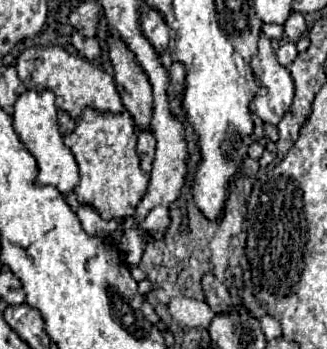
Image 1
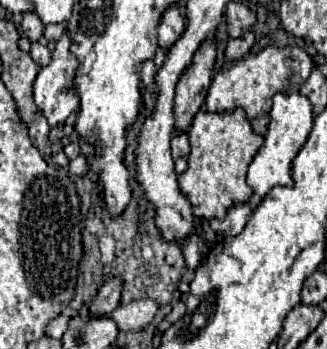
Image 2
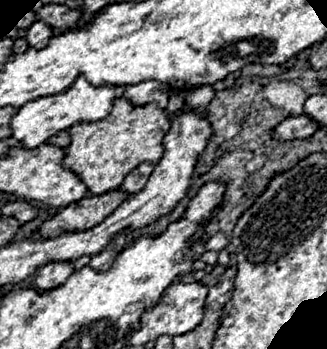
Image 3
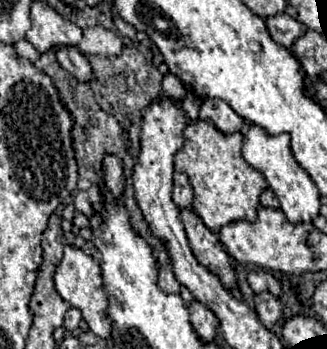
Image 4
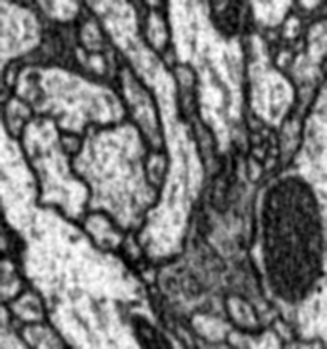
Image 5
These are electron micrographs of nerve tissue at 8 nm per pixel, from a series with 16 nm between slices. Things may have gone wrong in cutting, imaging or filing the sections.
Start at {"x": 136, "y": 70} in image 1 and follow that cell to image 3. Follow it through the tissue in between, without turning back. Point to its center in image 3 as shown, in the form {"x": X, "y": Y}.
{"x": 91, "y": 210}

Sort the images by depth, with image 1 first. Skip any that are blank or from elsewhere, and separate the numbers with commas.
1, 2, 3, 4, 5

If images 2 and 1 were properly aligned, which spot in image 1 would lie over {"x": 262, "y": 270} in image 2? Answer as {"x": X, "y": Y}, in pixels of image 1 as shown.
{"x": 64, "y": 270}

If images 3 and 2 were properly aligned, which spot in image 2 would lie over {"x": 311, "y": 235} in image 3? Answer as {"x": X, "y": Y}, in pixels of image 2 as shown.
{"x": 17, "y": 237}

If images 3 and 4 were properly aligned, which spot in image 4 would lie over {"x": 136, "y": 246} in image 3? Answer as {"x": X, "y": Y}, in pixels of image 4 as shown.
{"x": 148, "y": 249}

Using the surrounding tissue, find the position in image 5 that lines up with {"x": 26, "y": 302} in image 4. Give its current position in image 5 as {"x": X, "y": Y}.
{"x": 326, "y": 81}

